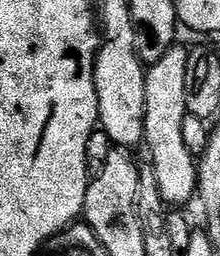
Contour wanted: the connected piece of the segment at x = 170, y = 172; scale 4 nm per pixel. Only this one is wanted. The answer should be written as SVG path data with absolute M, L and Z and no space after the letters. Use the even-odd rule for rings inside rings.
M181 45L170 47L160 61L149 64L144 81L144 147L150 150L148 163L156 173L156 181L160 181L160 193L168 205L186 205L182 203L193 200L198 189L196 156L188 153L188 145L184 145L189 56L190 51Z

